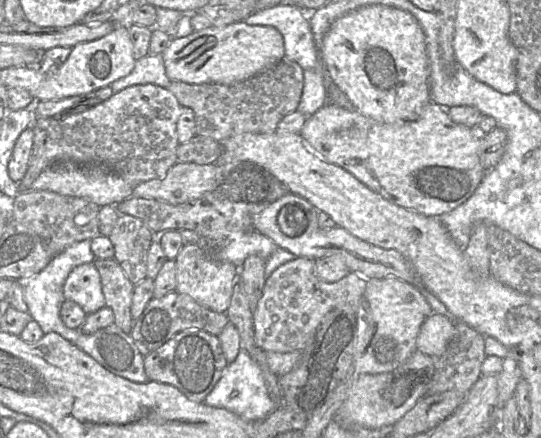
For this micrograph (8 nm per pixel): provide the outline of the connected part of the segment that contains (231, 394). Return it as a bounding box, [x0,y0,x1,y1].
[203,349,278,422]

